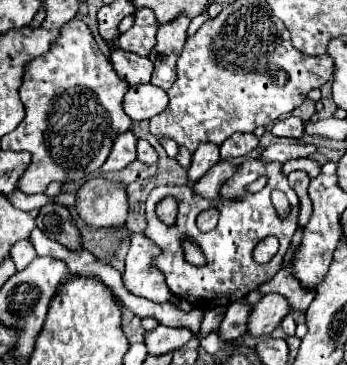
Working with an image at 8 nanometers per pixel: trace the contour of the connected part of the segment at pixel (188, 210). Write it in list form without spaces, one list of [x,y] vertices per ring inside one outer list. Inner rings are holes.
[[[248,159],[244,161],[236,175],[230,179],[230,183],[226,183],[220,189],[220,199],[204,199],[202,195],[198,195],[192,187],[182,185],[182,187],[156,187],[146,201],[146,221],[148,227],[144,231],[146,237],[150,237],[160,249],[162,253],[154,259],[154,265],[164,273],[166,277],[166,285],[170,287],[170,291],[178,297],[184,299],[188,303],[192,303],[198,309],[214,309],[214,307],[224,307],[232,301],[244,299],[250,291],[258,289],[262,283],[270,281],[282,267],[284,263],[284,255],[290,247],[292,235],[296,233],[296,215],[298,215],[298,197],[296,193],[290,189],[286,175],[280,173],[280,163],[258,163],[258,159]],[[258,177],[266,177],[268,183],[262,191],[258,193],[246,193],[246,185],[256,181]],[[274,189],[280,189],[286,193],[292,209],[286,217],[280,217],[278,211],[274,209],[272,201],[270,201],[270,193]],[[164,197],[174,197],[178,203],[178,217],[174,225],[166,225],[162,219],[158,219],[156,215],[156,205],[164,199]],[[208,207],[216,207],[220,209],[220,221],[216,225],[214,231],[210,233],[202,233],[196,227],[196,217],[200,211],[208,209]],[[182,235],[190,235],[194,237],[204,255],[206,255],[206,265],[202,267],[194,267],[188,265],[182,257],[180,251],[180,237]],[[268,235],[278,237],[280,241],[280,249],[278,253],[272,257],[270,263],[266,265],[258,265],[252,259],[252,249],[256,247],[256,243]]]

